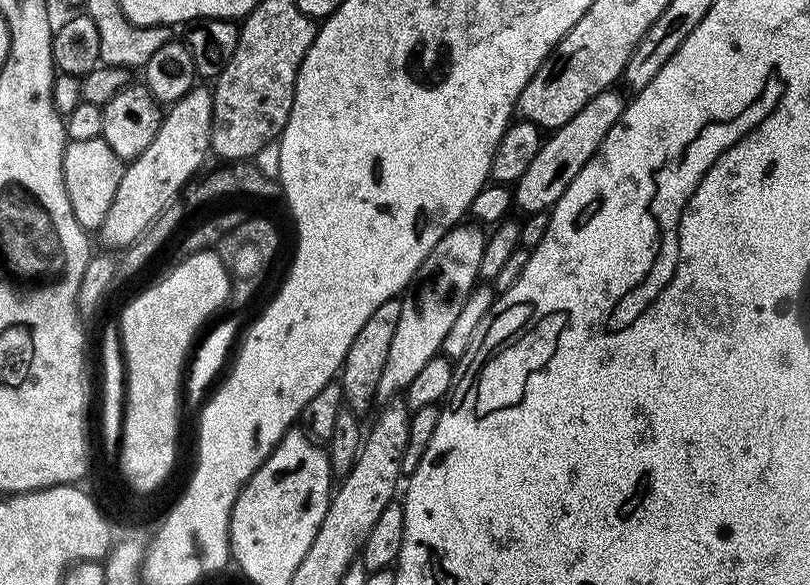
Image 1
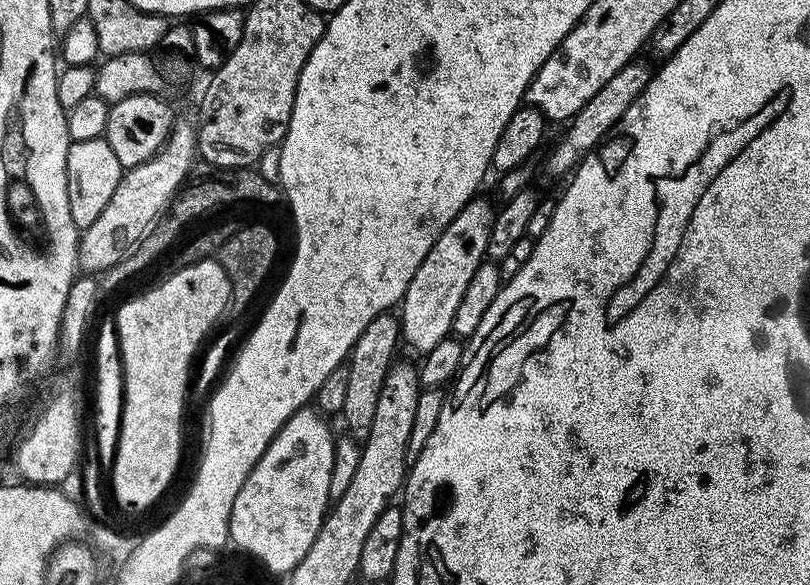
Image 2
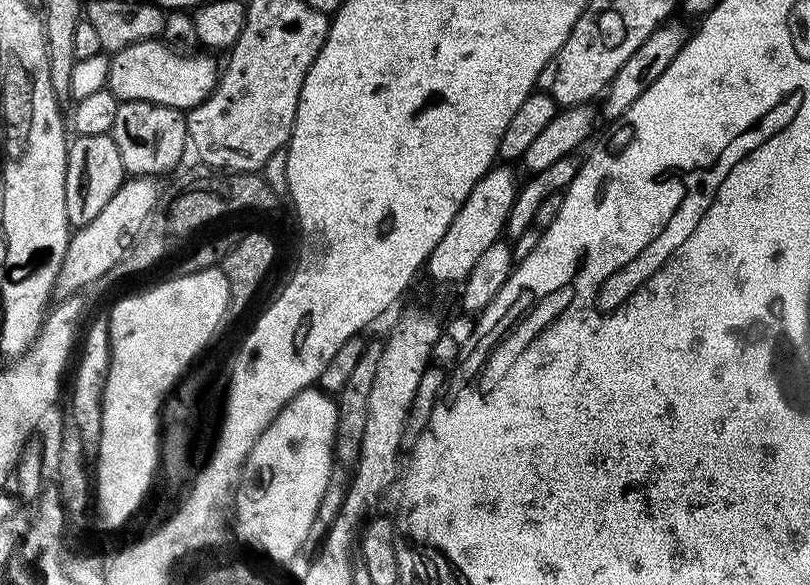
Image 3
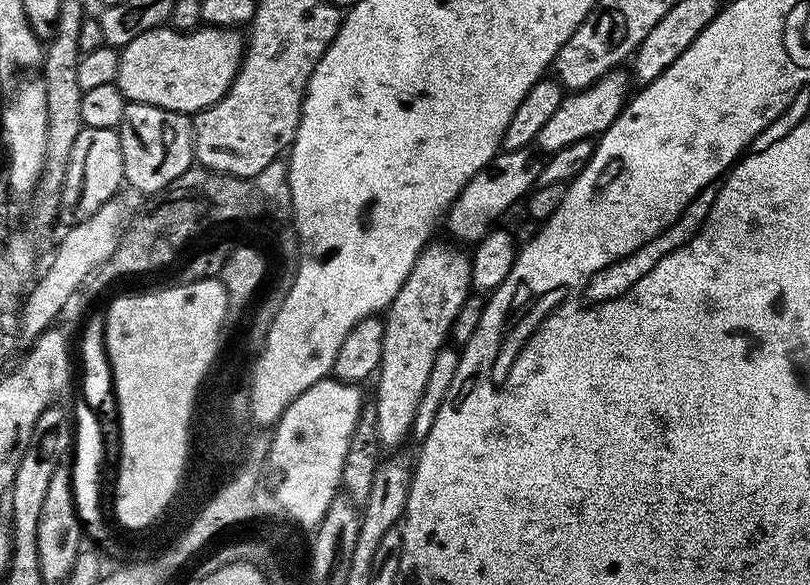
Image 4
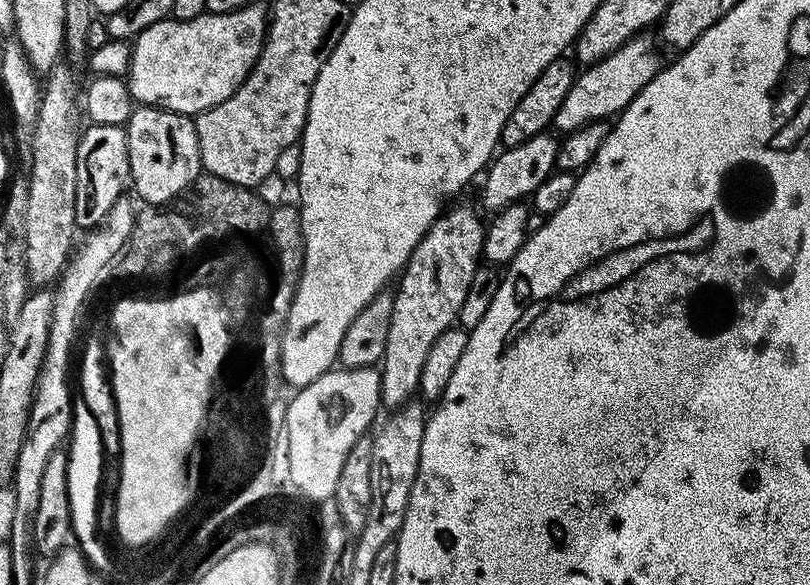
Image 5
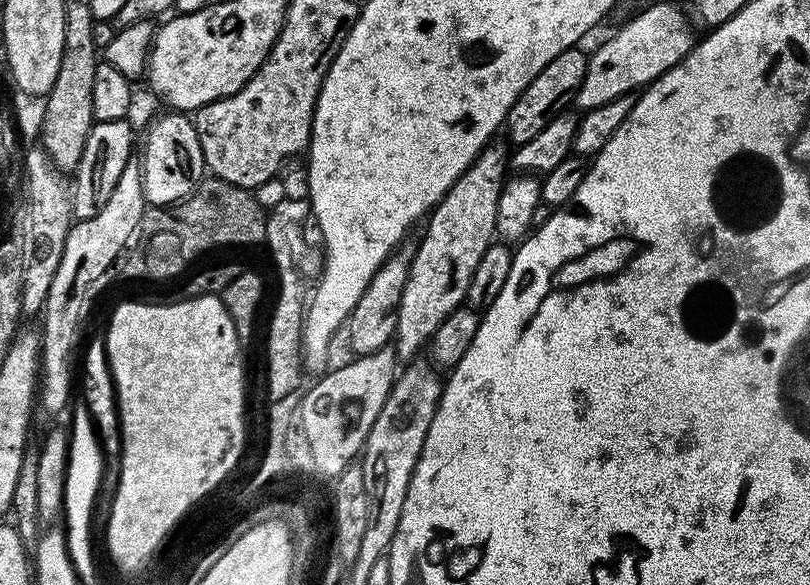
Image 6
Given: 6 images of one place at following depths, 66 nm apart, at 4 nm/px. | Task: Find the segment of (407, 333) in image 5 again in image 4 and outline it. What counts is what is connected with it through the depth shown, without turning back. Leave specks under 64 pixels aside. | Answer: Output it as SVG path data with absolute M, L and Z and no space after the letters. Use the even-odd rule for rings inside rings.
M429 243L414 262L406 282L386 309L382 356L375 373L377 442L381 449L396 448L409 439L419 399L433 369L435 355L445 347L452 323L473 287L472 257L455 243ZM445 339L445 340L444 340Z

